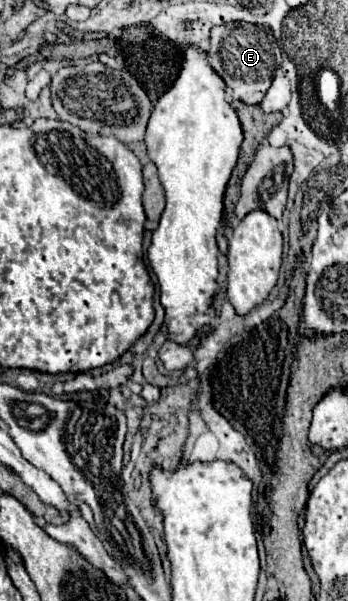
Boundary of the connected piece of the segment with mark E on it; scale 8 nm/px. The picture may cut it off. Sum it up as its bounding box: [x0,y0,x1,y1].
[208,23,280,105]

